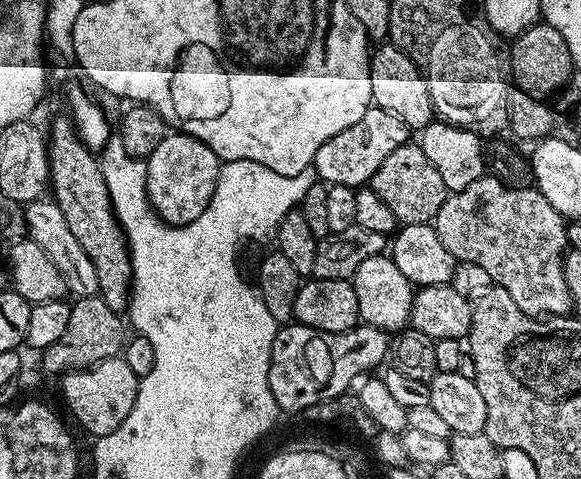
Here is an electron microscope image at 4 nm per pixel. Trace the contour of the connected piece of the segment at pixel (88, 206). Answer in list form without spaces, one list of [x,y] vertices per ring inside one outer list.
[[[65,112],[47,127],[47,145],[48,185],[51,187],[52,201],[56,202],[59,212],[63,212],[63,220],[67,220],[67,228],[71,228],[75,240],[83,244],[83,252],[91,256],[91,264],[95,264],[99,297],[105,301],[107,308],[118,312],[128,311],[133,261],[129,258],[125,231],[118,224],[113,211],[98,155],[85,147],[72,117]]]

